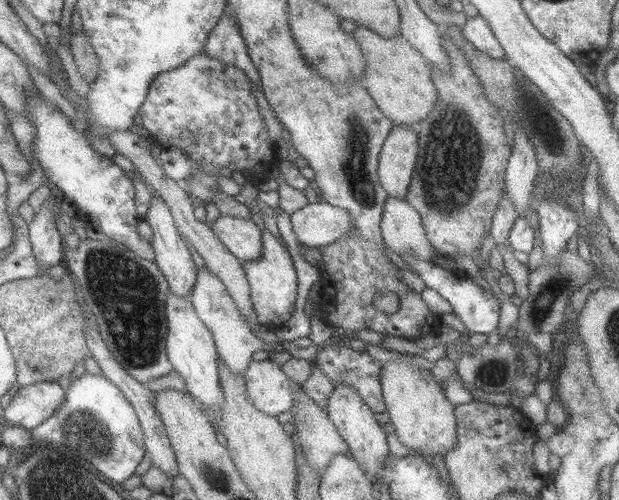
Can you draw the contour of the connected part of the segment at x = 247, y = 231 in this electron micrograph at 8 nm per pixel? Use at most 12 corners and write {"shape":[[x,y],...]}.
{"shape":[[221,214],[211,230],[236,258],[262,256],[253,220]]}

